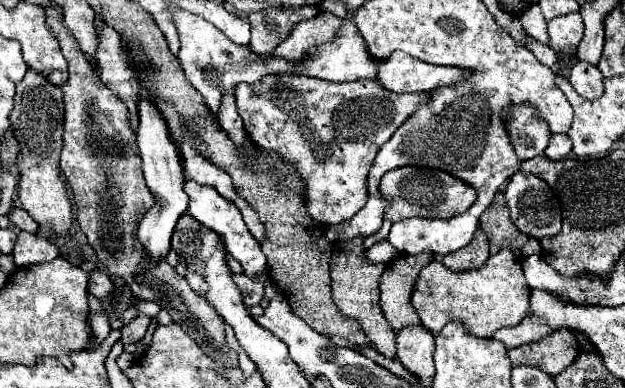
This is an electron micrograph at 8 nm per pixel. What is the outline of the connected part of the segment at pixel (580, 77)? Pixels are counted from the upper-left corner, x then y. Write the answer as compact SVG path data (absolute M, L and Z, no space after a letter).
M576 61L576 65L570 71L570 83L584 99L598 99L598 97L602 97L602 91L604 91L602 79L604 77L598 71L598 67L582 63L582 61Z

